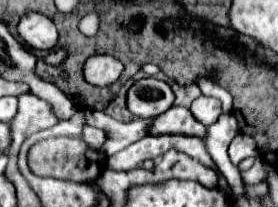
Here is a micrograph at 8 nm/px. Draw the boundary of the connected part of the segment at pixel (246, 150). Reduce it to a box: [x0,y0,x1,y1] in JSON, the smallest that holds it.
[228,134,258,166]

